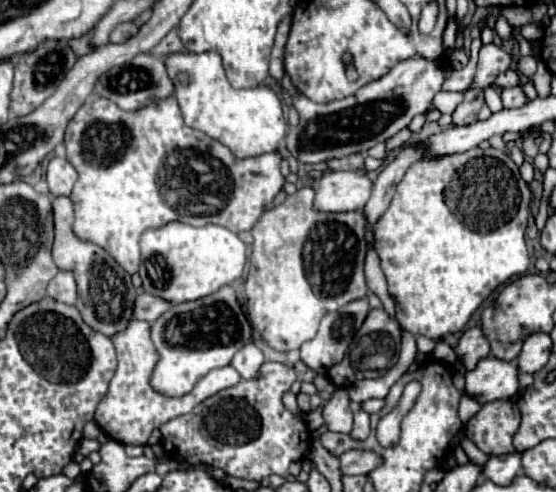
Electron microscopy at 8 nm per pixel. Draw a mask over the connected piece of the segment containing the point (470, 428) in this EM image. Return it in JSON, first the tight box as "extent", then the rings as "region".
{"extent":[467,401,521,455],"region":[[[515,401],[485,403],[467,423],[467,437],[487,455],[513,453],[513,435],[521,423],[521,413]]]}

